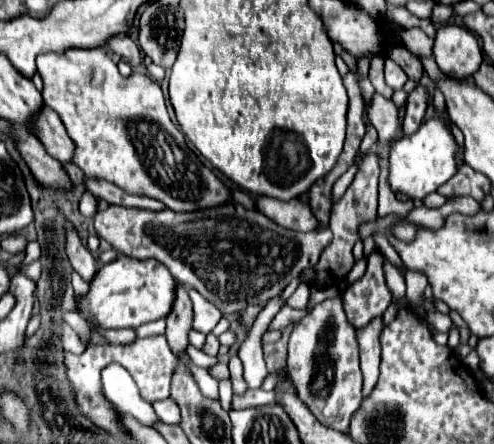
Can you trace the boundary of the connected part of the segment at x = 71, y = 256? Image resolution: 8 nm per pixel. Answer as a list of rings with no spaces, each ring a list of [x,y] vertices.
[[[66,220],[66,222],[64,222],[64,228],[66,228],[66,254],[68,254],[68,260],[70,260],[70,264],[74,266],[74,270],[76,270],[86,282],[90,282],[92,276],[94,276],[94,272],[98,270],[98,264],[94,262],[92,254],[82,246],[74,224],[72,224],[70,220]]]

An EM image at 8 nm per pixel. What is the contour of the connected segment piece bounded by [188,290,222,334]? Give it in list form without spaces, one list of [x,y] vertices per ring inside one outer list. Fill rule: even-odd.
[[[188,290],[188,294],[190,294],[190,300],[194,304],[194,322],[192,322],[192,326],[194,326],[194,330],[208,334],[220,322],[222,312],[214,304],[210,304],[204,296],[200,296],[196,290]]]

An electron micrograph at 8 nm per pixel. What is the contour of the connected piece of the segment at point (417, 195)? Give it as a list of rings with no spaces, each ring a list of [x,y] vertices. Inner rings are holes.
[[[436,118],[426,120],[412,136],[400,138],[392,144],[388,156],[388,184],[394,194],[404,194],[410,200],[424,200],[440,184],[450,180],[456,174],[456,140],[450,134],[448,126]]]

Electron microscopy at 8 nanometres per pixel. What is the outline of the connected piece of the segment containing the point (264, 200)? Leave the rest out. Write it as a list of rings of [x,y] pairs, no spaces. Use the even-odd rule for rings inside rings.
[[[258,196],[256,206],[262,214],[266,214],[270,220],[274,220],[282,228],[290,228],[296,232],[310,232],[318,224],[310,212],[310,206],[302,204],[300,200],[282,202],[268,196]]]

